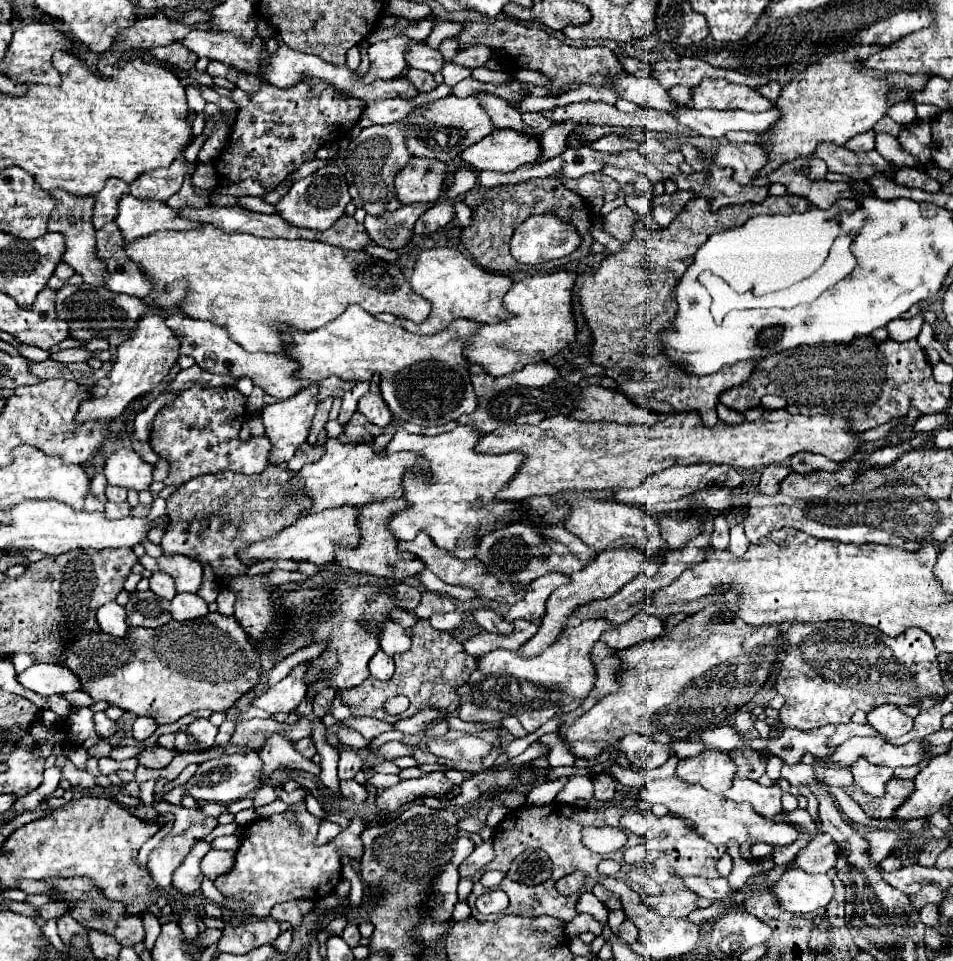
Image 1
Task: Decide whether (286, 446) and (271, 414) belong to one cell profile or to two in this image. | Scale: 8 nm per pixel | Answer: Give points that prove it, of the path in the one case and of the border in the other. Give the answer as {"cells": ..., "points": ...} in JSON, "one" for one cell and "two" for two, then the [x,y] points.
{"cells":"one","points":[[287,439]]}

